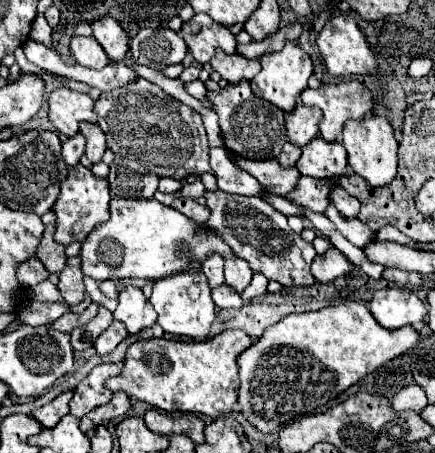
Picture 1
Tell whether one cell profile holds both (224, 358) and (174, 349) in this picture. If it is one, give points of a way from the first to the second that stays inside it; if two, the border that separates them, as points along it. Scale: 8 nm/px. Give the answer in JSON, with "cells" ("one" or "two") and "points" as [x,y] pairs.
{"cells":"one","points":[[212,371]]}

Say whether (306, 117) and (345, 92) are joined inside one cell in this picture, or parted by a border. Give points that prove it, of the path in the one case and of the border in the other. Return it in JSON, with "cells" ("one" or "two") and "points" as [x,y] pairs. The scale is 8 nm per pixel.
{"cells":"two","points":[[299,103],[303,103],[305,106],[308,107],[318,108],[323,113],[323,119],[320,121],[319,126],[320,137]]}

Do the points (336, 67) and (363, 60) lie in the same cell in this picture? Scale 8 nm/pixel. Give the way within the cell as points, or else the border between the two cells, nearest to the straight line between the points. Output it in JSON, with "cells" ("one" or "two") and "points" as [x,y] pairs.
{"cells":"one","points":[[342,59]]}

